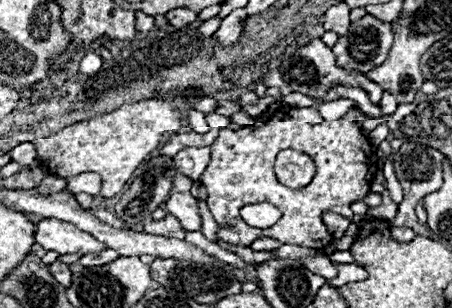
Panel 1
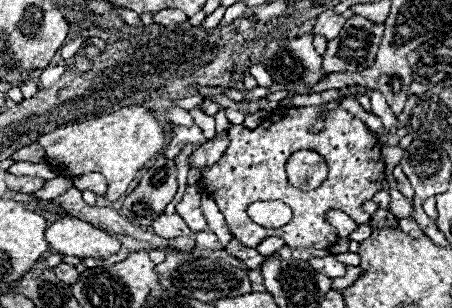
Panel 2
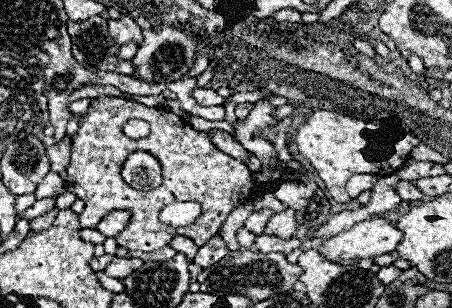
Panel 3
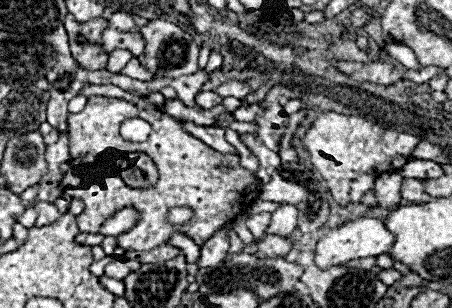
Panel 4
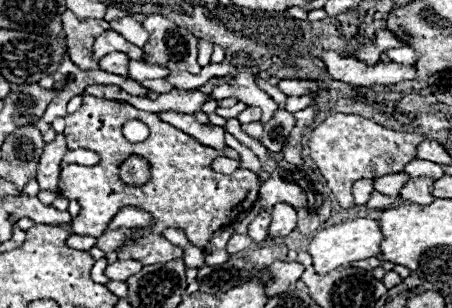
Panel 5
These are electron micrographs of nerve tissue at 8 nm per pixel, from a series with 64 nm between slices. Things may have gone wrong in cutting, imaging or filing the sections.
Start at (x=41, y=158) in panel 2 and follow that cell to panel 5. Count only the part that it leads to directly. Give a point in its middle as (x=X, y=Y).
(x=434, y=151)

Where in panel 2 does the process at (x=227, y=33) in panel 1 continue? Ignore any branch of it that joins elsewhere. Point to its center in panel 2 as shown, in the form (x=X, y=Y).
(x=232, y=12)

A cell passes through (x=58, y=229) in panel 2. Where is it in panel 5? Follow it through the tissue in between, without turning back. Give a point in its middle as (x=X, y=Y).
(x=359, y=239)

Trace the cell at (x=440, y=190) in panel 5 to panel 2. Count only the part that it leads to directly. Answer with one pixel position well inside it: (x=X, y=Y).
(x=26, y=185)

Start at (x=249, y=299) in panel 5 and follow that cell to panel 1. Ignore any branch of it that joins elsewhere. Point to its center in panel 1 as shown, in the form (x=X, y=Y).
(x=249, y=306)

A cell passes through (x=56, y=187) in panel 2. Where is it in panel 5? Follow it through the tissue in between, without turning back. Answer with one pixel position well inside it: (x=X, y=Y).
(x=419, y=190)

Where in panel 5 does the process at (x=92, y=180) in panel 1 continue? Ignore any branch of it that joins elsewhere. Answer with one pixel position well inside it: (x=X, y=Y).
(x=362, y=191)

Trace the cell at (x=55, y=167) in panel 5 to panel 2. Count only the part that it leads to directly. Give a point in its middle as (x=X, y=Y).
(x=391, y=155)

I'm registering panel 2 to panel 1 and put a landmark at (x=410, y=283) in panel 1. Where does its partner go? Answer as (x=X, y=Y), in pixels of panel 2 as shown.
(x=418, y=282)

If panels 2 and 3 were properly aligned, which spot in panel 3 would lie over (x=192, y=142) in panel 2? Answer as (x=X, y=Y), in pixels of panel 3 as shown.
(x=259, y=142)

